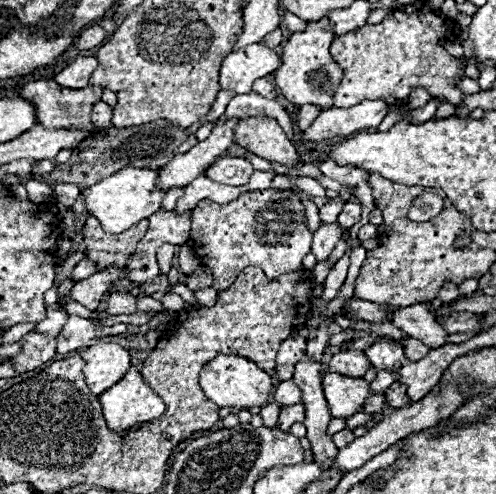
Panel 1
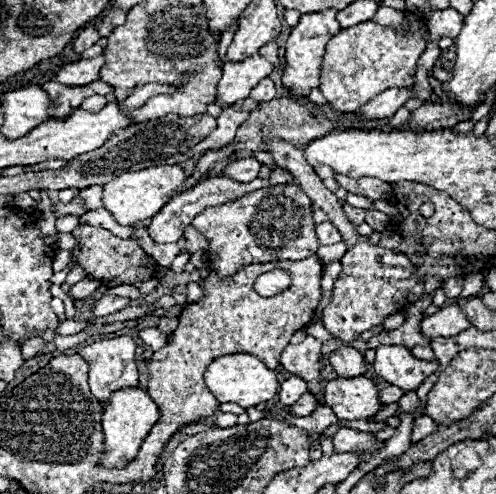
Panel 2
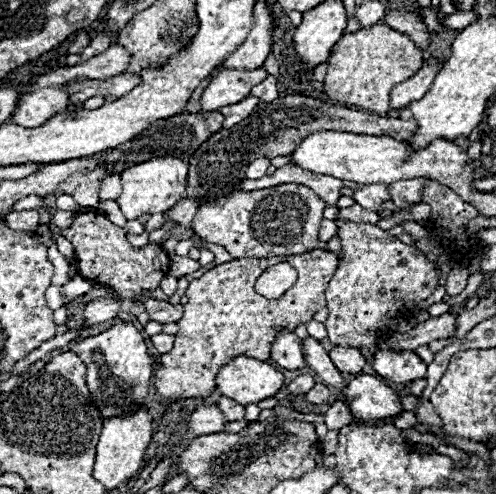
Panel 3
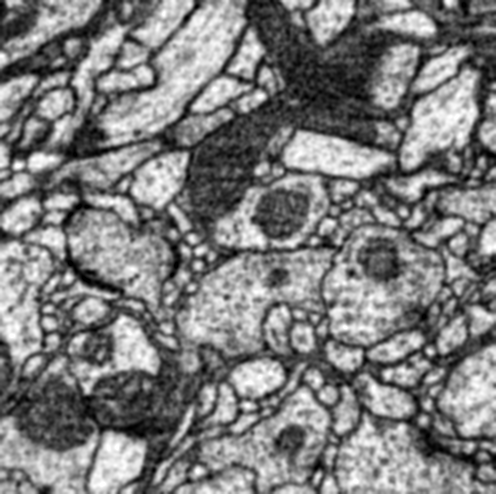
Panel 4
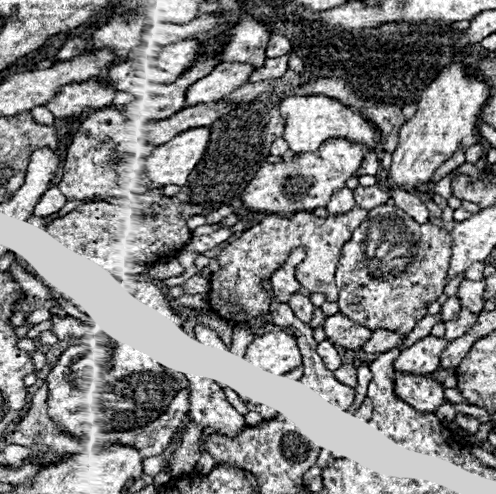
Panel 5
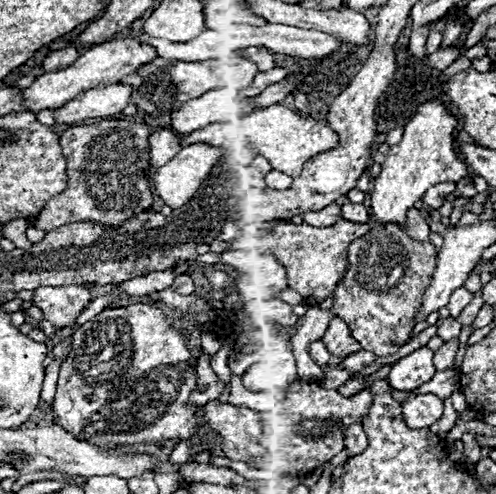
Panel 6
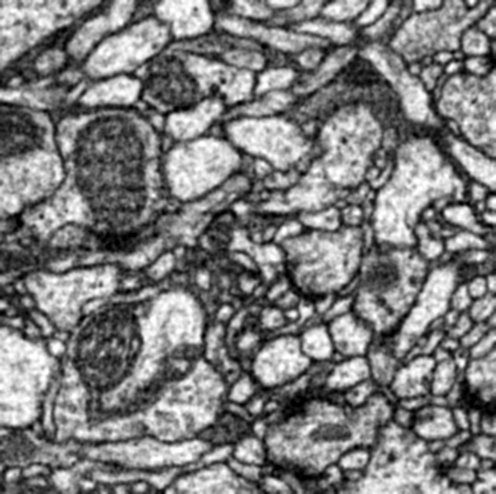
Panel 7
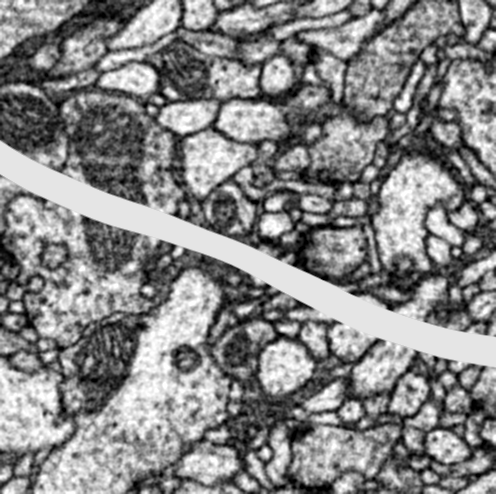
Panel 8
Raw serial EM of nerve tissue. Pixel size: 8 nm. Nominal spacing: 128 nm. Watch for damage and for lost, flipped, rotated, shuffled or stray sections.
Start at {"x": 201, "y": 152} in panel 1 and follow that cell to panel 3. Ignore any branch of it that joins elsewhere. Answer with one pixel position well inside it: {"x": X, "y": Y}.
{"x": 238, "y": 112}

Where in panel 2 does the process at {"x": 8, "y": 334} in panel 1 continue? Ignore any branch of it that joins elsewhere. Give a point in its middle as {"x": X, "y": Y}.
{"x": 2, "y": 363}

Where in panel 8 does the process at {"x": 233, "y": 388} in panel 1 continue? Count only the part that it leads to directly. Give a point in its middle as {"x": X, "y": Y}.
{"x": 286, "y": 366}

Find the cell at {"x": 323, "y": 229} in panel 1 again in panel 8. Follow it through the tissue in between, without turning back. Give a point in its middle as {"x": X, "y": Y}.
{"x": 311, "y": 204}

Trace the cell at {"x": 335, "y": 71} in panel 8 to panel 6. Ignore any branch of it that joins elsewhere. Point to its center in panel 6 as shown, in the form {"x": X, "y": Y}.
{"x": 306, "y": 44}

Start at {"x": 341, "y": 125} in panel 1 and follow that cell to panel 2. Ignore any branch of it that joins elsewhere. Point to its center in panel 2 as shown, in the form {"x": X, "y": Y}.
{"x": 384, "y": 106}

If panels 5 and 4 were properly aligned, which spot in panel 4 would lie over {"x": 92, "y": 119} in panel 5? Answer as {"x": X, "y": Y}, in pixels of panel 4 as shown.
{"x": 88, "y": 120}

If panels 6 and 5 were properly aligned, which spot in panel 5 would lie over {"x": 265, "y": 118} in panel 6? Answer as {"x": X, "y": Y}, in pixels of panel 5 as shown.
{"x": 278, "y": 100}

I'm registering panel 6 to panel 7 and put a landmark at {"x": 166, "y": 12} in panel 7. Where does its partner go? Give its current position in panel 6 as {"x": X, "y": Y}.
{"x": 166, "y": 18}

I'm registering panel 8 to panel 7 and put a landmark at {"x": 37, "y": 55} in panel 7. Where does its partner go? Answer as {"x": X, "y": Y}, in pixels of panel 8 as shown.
{"x": 42, "y": 40}

